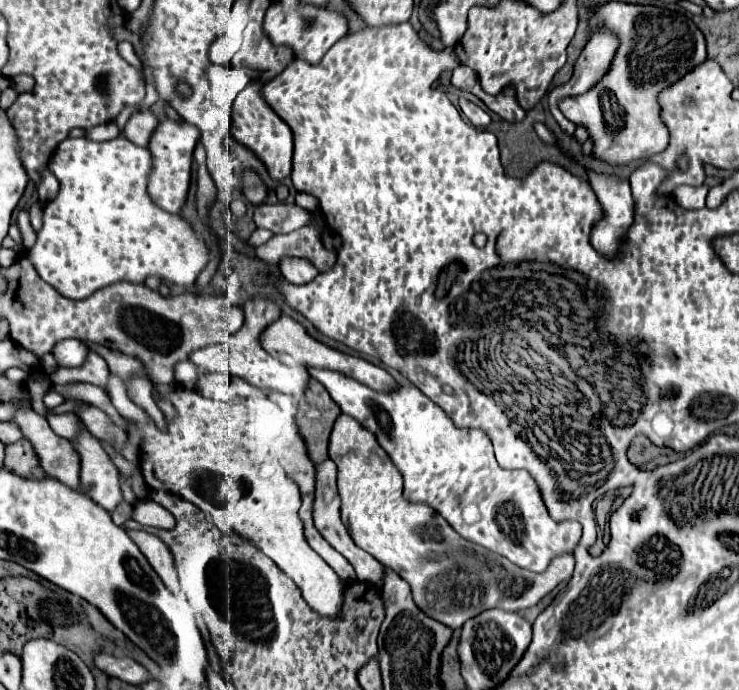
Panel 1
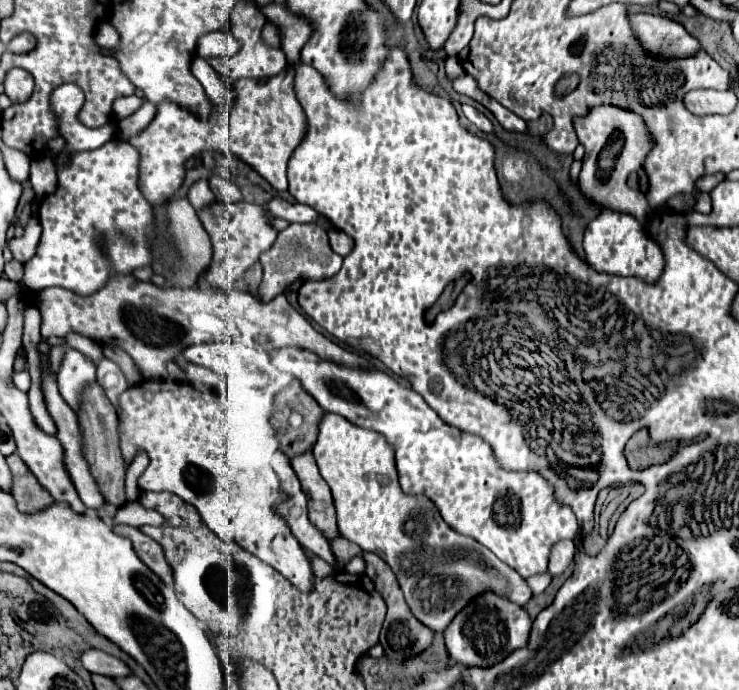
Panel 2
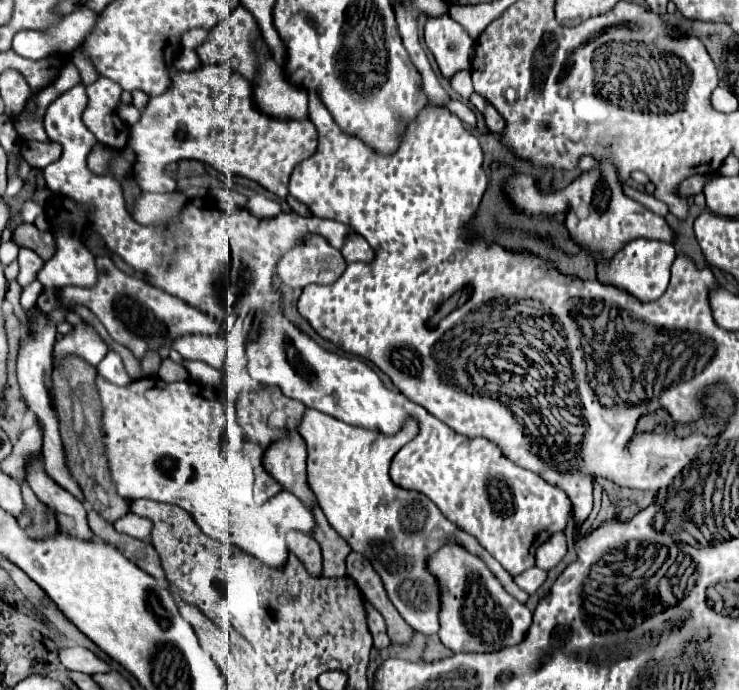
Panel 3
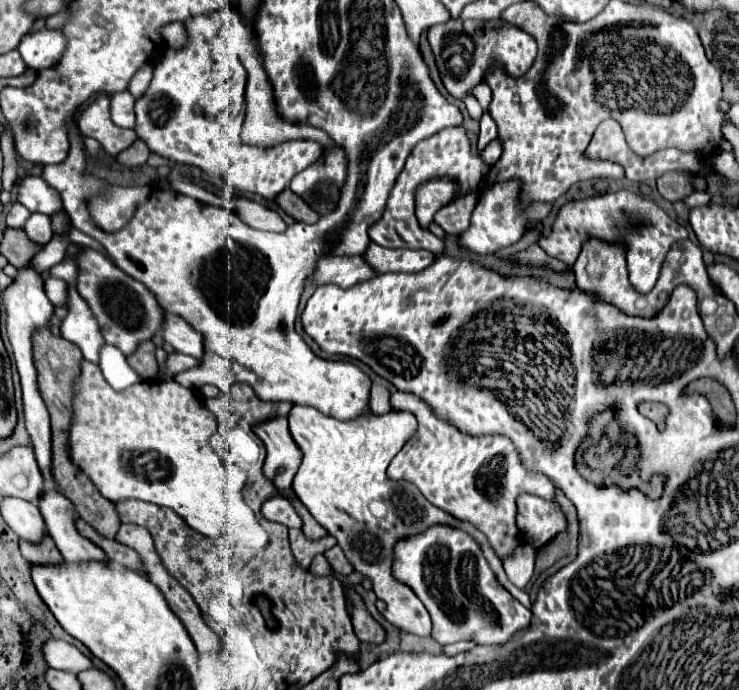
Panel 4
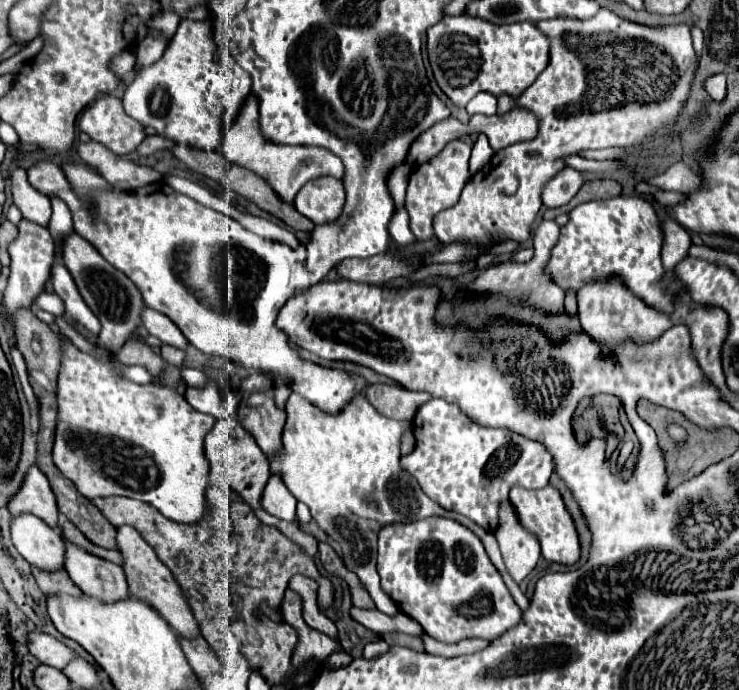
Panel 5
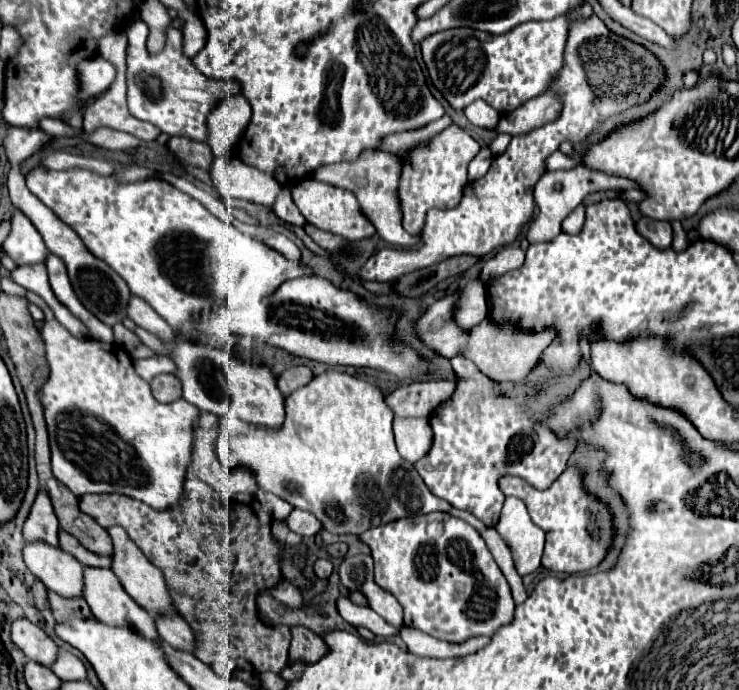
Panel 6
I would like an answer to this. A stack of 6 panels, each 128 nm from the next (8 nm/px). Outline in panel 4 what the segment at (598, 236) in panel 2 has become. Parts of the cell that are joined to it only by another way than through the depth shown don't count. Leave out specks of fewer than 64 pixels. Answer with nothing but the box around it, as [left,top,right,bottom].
[538,190,688,294]

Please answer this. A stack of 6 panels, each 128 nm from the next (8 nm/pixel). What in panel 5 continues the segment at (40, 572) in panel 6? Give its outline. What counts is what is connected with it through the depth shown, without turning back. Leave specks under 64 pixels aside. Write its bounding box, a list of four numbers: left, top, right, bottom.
[12,514,66,572]

